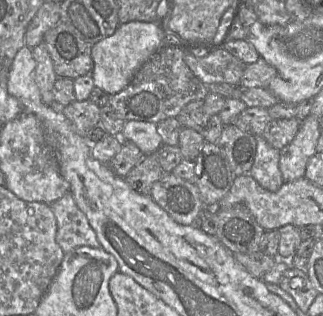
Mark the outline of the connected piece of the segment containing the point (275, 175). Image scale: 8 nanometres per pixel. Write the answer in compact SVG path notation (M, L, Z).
M257 137L257 152L249 174L265 189L276 192L284 184L279 168L280 150Z

